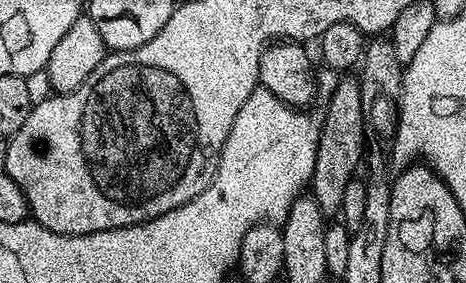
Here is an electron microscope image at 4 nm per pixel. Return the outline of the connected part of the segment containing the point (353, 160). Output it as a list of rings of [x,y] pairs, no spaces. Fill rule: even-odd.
[[[343,78],[339,85],[331,94],[331,102],[327,106],[327,113],[321,116],[321,127],[319,130],[319,145],[317,146],[317,158],[313,166],[313,174],[309,185],[310,195],[315,197],[317,206],[321,206],[324,217],[335,218],[341,213],[341,198],[345,198],[345,186],[349,186],[349,182],[356,179],[355,172],[361,168],[361,161],[365,156],[365,148],[363,152],[363,128],[365,129],[365,113],[363,103],[361,102],[361,90],[359,89],[359,81],[355,78]]]

